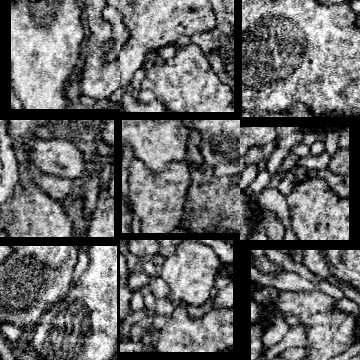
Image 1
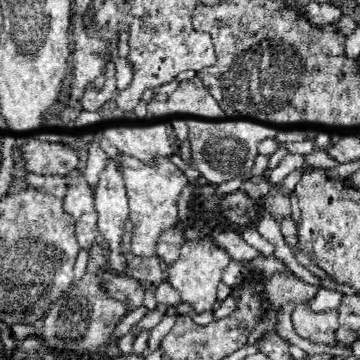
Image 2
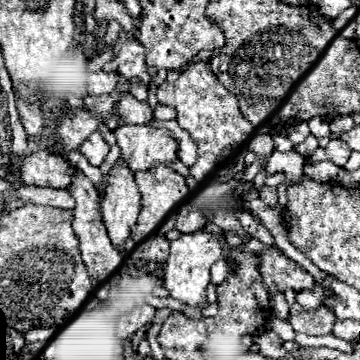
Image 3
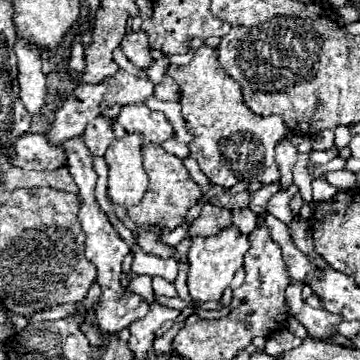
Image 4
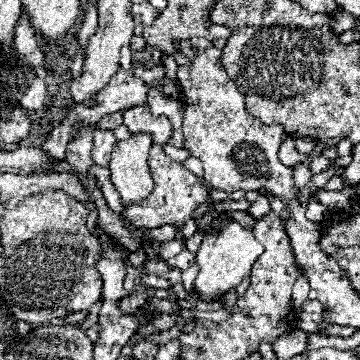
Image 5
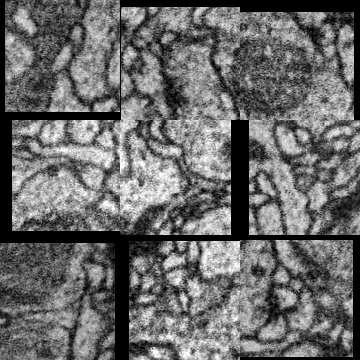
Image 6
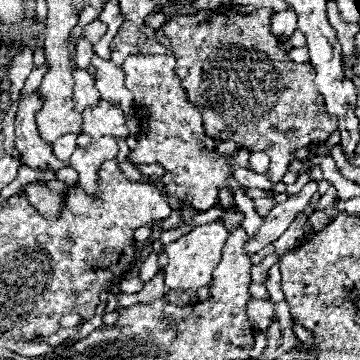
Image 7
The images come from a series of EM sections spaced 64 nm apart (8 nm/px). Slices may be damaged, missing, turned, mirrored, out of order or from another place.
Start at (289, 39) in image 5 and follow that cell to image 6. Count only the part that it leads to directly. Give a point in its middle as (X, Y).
(277, 84)

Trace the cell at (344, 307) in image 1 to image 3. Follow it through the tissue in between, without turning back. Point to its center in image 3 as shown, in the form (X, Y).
(311, 300)

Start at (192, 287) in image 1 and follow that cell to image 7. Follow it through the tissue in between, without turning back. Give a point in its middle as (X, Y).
(193, 259)

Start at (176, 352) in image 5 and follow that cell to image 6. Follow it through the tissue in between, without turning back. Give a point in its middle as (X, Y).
(165, 355)

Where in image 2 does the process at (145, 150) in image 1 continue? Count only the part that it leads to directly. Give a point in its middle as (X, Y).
(141, 135)

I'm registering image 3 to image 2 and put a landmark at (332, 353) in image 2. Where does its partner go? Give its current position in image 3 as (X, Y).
(332, 346)

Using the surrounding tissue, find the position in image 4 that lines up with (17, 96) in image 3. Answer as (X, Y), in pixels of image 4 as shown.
(25, 79)

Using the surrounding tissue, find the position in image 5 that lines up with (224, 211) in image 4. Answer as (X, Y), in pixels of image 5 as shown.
(231, 216)

